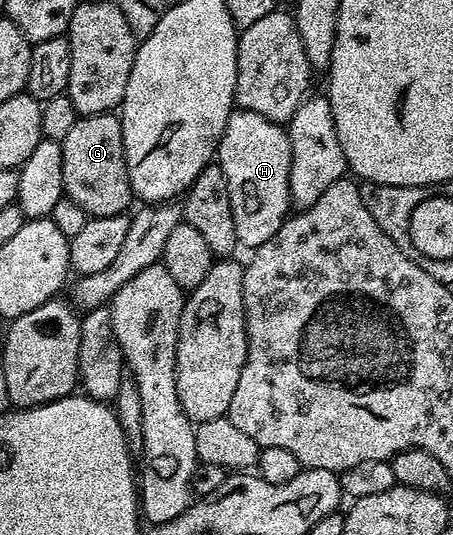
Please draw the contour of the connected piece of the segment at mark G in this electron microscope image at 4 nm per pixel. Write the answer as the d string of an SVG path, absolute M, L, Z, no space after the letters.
M114 111L79 116L61 141L63 195L77 202L88 217L121 216L128 211L133 193L123 149L123 122Z

